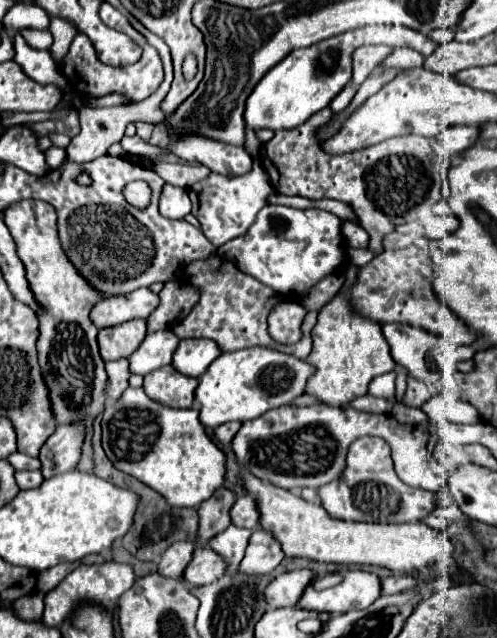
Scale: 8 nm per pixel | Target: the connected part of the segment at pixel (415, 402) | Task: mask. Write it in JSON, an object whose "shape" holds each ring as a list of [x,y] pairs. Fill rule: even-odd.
{"shape":[[[407,378],[407,392],[405,392],[405,404],[407,406],[415,406],[415,408],[421,408],[427,400],[431,398],[425,382],[417,380],[417,378]]]}

